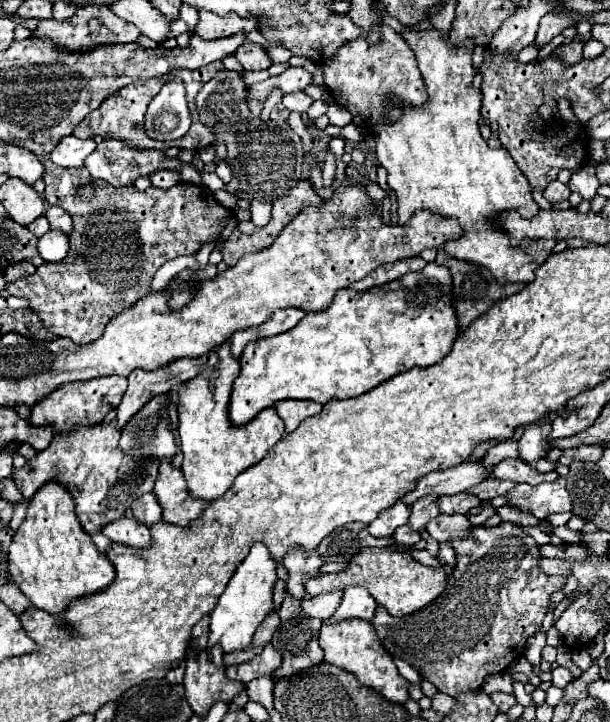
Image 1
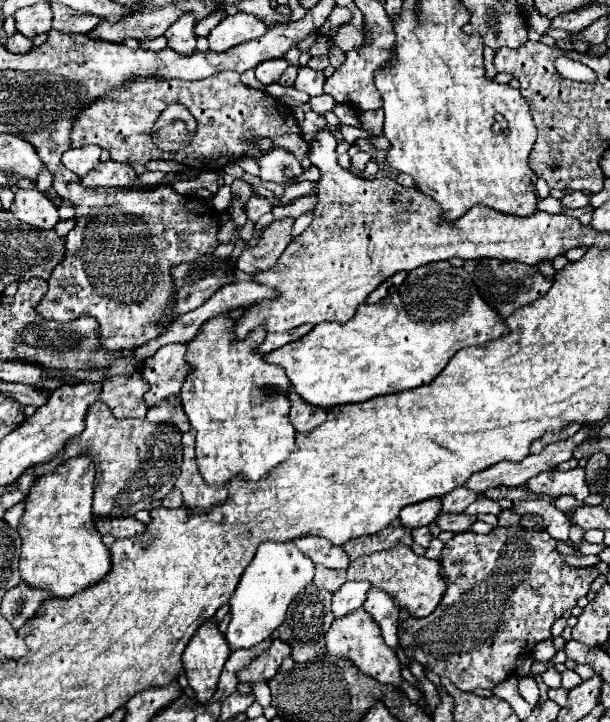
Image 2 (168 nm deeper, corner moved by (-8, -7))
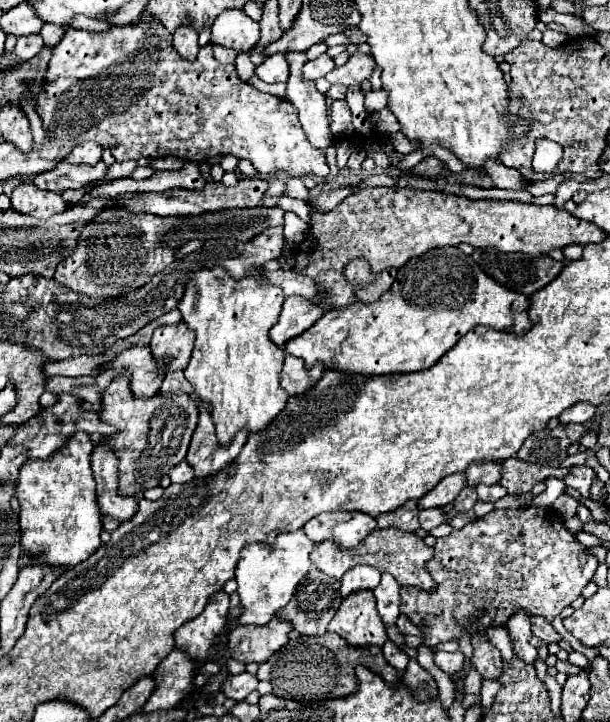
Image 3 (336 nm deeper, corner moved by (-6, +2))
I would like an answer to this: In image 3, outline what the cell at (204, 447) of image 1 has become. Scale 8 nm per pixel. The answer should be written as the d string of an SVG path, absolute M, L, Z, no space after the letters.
M224 268L202 270L190 278L186 284L186 294L178 304L184 324L196 334L192 358L184 374L194 386L196 398L210 404L210 416L216 426L216 438L220 446L228 446L240 430L248 430L248 434L266 430L288 402L288 394L280 388L284 352L268 338L268 330L278 322L284 296L282 288L260 284L262 280L258 274L260 270L252 270L242 280L234 280Z

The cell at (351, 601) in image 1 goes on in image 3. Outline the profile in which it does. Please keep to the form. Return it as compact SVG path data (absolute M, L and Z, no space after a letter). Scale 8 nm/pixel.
M382 574L380 584L374 588L374 596L378 602L378 614L384 624L394 624L400 616L398 604L400 604L400 586L390 574Z

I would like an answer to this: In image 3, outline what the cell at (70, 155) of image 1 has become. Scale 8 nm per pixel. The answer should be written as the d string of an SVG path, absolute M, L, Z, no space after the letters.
M96 142L78 144L64 160L70 164L96 164L102 156L102 146Z

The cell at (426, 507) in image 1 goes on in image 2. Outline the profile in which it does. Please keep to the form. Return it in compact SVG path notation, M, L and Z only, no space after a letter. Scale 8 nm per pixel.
M456 487L448 497L442 497L442 511L454 511L460 513L464 511L470 503L474 503L480 497L480 493L474 493L466 487Z

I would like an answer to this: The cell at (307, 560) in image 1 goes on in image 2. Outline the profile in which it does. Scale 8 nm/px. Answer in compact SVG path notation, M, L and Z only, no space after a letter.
M308 535L308 537L294 539L294 543L314 563L322 563L322 565L326 565L330 569L346 569L350 565L350 557L346 555L346 551L342 547L338 547L338 545L332 545L324 537Z

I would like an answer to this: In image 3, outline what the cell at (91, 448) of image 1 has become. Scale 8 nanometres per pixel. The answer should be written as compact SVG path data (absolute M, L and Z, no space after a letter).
M120 374L102 392L102 420L116 426L118 432L112 436L102 436L100 442L106 442L106 446L118 456L118 494L136 496L138 492L142 494L144 490L158 486L170 468L184 460L188 442L198 422L198 412L196 404L186 394L164 394L148 400L136 400L130 394L128 382L130 374Z

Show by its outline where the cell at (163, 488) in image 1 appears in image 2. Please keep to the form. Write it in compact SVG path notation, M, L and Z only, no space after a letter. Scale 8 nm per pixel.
M192 431L184 433L182 447L184 447L184 461L182 461L182 473L176 481L176 489L182 491L184 505L188 509L210 509L216 503L224 503L228 497L226 487L210 487L202 479L198 465L196 465L196 453L194 453L196 437Z

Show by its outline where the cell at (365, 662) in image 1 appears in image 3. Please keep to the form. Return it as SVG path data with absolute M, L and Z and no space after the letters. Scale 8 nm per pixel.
M362 590L344 598L336 616L328 624L328 632L340 634L348 644L354 644L356 648L382 648L388 640L386 628L376 610L374 594L370 590Z

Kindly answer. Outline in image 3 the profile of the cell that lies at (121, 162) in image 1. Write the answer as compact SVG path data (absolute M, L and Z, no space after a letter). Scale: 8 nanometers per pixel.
M100 160L94 166L62 162L62 164L58 164L58 168L44 172L44 174L38 174L34 178L34 184L38 188L50 190L50 192L64 192L64 190L84 188L84 186L104 178L106 172L108 172L108 164L104 160Z

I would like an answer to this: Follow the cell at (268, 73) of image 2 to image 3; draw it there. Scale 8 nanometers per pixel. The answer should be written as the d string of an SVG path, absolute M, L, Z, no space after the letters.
M274 54L268 56L258 68L256 76L264 82L286 82L288 80L288 64L284 54Z

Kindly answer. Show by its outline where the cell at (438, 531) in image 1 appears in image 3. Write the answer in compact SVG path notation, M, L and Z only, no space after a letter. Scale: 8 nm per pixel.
M464 488L464 490L456 496L456 500L452 502L452 508L454 508L456 512L468 512L468 510L474 508L476 500L478 500L476 490L474 490L474 488Z

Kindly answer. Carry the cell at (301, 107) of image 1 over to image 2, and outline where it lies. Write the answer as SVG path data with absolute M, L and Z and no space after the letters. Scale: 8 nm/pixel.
M320 95L320 97L312 97L310 99L310 109L314 111L314 113L318 113L318 115L322 115L322 113L328 113L328 111L332 111L334 109L334 105L336 105L336 99L332 97L332 95Z

